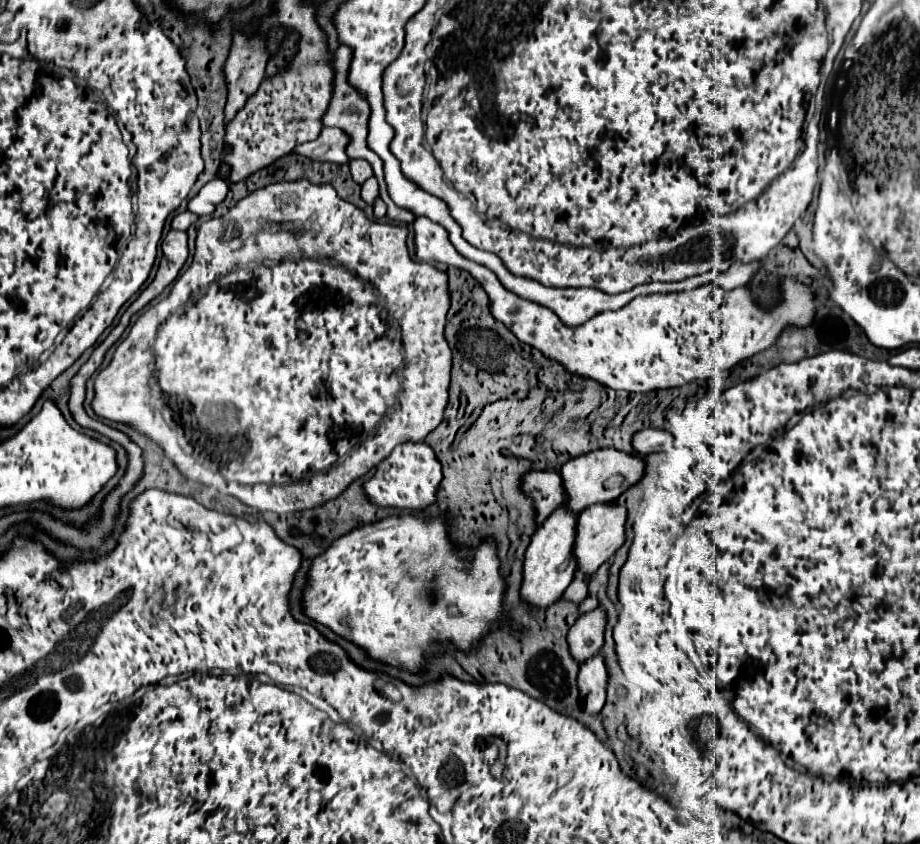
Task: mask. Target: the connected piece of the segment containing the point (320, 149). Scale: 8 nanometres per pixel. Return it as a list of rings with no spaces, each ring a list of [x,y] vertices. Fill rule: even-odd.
[[[324,128],[322,134],[312,140],[300,144],[294,152],[308,156],[310,160],[318,162],[334,162],[334,164],[346,164],[346,146],[350,144],[350,136],[342,132],[340,128]]]

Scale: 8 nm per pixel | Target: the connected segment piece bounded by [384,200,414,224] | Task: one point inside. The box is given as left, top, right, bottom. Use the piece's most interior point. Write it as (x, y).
(394, 213)

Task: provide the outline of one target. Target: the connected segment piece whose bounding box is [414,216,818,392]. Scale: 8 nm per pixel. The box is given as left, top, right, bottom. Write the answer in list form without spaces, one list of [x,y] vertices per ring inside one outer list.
[[[420,216],[414,220],[414,234],[418,260],[444,262],[470,272],[482,288],[486,288],[494,318],[502,320],[518,340],[540,350],[544,358],[562,364],[566,372],[596,380],[612,390],[650,392],[714,378],[718,372],[730,370],[738,362],[772,348],[782,330],[810,326],[818,312],[816,282],[804,282],[796,276],[782,276],[782,302],[778,302],[772,310],[762,310],[752,296],[752,288],[748,286],[722,290],[716,282],[708,282],[686,292],[638,296],[616,312],[600,312],[582,326],[570,328],[562,324],[560,318],[546,306],[526,302],[508,292],[496,274],[486,266],[470,262],[458,254],[440,224]]]

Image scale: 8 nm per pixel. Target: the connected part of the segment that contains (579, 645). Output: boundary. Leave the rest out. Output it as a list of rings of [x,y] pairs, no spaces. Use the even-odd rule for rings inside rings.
[[[602,606],[582,614],[574,628],[570,628],[568,644],[572,656],[582,664],[594,652],[598,652],[604,646],[604,630],[606,630],[606,612]]]

